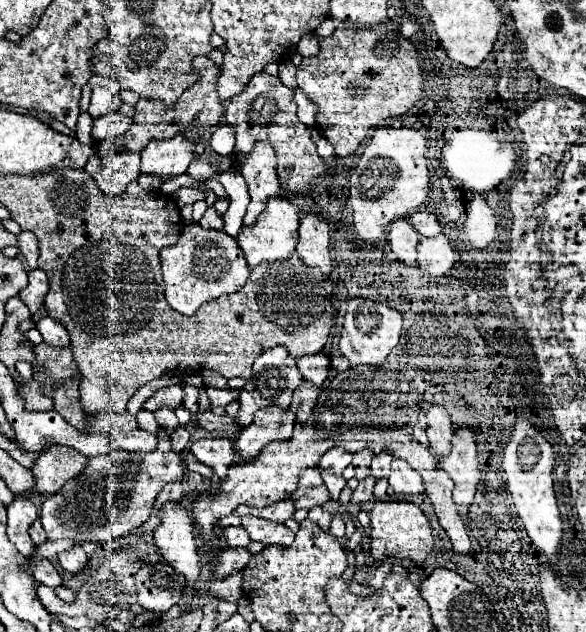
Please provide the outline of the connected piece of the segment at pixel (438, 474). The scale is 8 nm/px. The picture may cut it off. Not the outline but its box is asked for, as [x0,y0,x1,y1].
[193,366,471,556]

